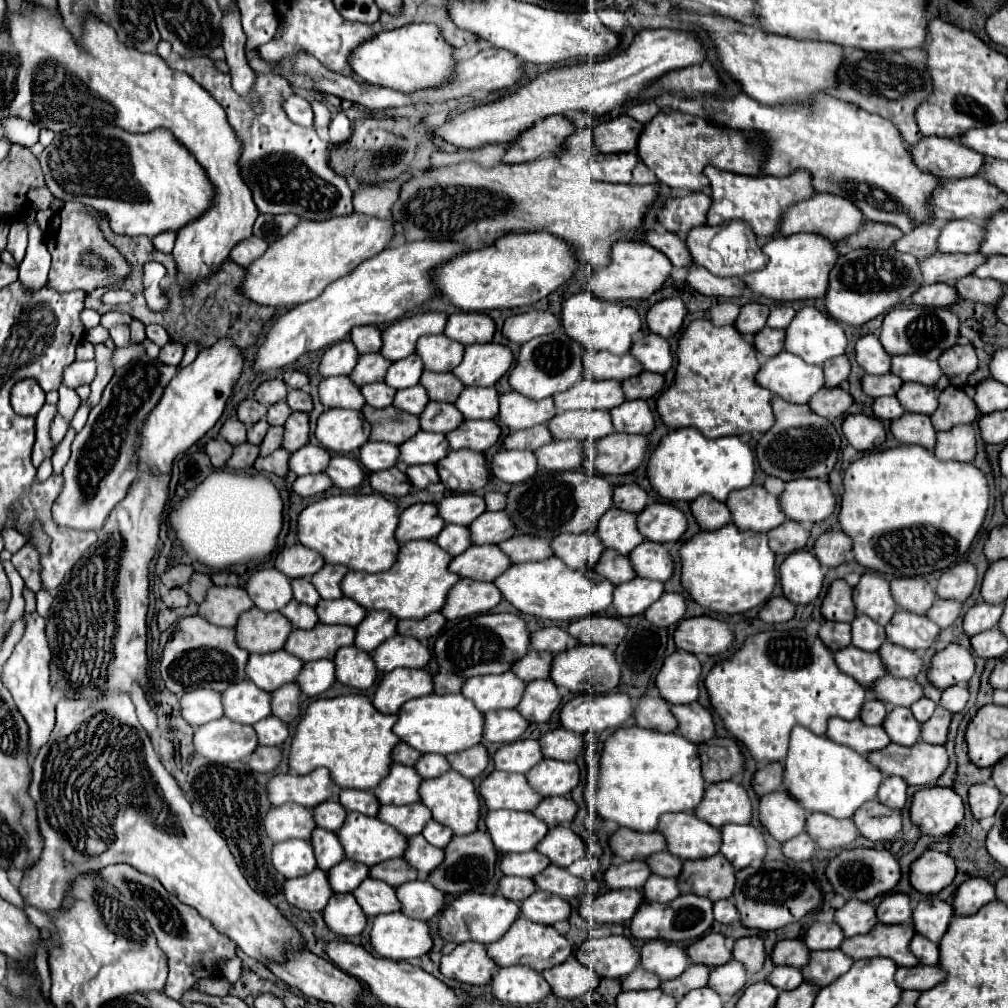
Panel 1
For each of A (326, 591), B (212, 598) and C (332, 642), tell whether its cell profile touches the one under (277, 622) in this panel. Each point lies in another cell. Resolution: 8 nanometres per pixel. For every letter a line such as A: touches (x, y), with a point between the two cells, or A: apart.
A: apart
B: touches (240, 614)
C: touches (286, 638)

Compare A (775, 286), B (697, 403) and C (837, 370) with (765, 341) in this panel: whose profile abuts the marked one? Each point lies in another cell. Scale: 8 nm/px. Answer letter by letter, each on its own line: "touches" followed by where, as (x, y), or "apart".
A: apart
B: touches (757, 351)
C: apart

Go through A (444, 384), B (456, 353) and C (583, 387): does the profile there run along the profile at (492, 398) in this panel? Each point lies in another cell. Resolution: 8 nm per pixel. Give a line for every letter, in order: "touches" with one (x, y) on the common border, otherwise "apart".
A: touches (458, 395)
B: apart
C: apart

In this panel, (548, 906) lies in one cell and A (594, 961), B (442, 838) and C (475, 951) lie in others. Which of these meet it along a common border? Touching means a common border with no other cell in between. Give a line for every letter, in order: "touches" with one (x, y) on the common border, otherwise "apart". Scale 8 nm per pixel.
A: apart
B: apart
C: apart

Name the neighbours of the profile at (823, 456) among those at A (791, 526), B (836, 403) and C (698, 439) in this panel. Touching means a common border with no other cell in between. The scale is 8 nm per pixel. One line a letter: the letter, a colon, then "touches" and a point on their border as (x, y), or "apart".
A: apart
B: touches (818, 414)
C: touches (754, 457)

